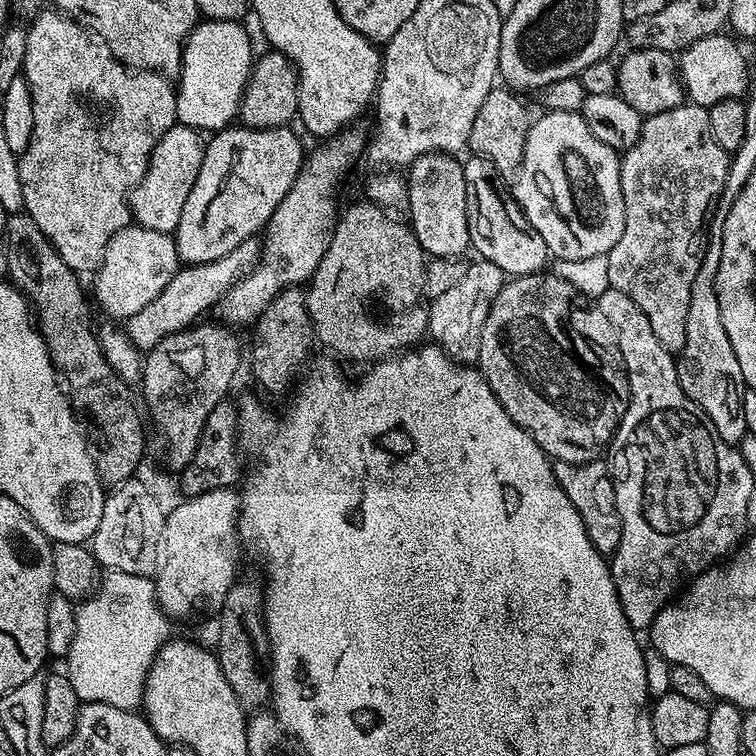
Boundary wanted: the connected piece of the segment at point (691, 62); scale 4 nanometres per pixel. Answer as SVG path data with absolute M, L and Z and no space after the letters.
M724 35L698 38L694 46L685 48L678 56L678 71L687 99L706 109L713 108L723 100L740 100L747 93L750 83L748 64L735 44L737 41L731 35Z

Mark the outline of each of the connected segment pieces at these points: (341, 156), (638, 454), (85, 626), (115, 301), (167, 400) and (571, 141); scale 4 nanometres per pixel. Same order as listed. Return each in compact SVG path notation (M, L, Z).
M345 130L321 143L324 144L321 148L307 153L294 186L290 186L286 198L282 198L263 229L258 263L218 303L219 319L225 325L251 325L282 289L300 286L312 279L313 272L326 254L330 233L338 216L336 191L347 178L348 171L355 166L356 159L366 152L366 136L352 131Z
M608 286L605 287L601 296L595 297L594 304L600 311L601 318L608 323L609 330L616 335L614 347L620 353L620 361L624 364L624 373L628 376L628 409L620 419L620 424L612 435L610 445L610 453L612 452L610 475L616 495L616 509L620 515L620 525L622 526L622 538L618 542L615 552L611 553L610 567L614 578L614 586L618 590L618 602L622 602L622 614L626 614L626 622L630 622L630 626L634 629L643 630L644 628L644 630L648 630L651 629L654 618L664 608L665 604L669 603L685 587L686 582L699 576L701 572L711 568L713 564L723 561L745 539L750 528L747 506L755 483L739 447L722 442L722 438L718 438L718 434L709 424L708 419L704 417L700 408L682 390L682 386L678 382L676 360L673 353L668 352L666 346L662 346L662 342L658 342L646 314L642 314L642 310L638 310L638 306L634 306L634 298L622 294L622 290L614 290L611 286Z
M105 571L91 595L76 604L74 642L70 642L70 650L66 657L66 675L70 686L74 686L74 694L78 694L84 704L139 709L144 699L144 683L150 666L160 647L169 639L168 624L169 617L160 609L156 600L156 585L149 577Z
M139 226L123 228L110 238L102 262L94 273L96 300L108 318L125 322L154 301L181 267L176 241L169 233Z
M220 322L202 323L161 338L142 360L144 400L164 439L164 460L176 474L194 458L210 410L229 395L228 387L240 368L240 344L232 333L235 331Z
M549 112L536 116L528 127L526 150L520 171L514 177L510 191L516 198L530 226L546 242L556 260L581 260L595 256L607 257L608 251L622 238L624 229L624 199L620 185L620 156L617 149L598 142L590 134L580 112Z

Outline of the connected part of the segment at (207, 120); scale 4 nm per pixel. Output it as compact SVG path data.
M204 20L197 23L188 35L188 41L184 43L184 56L180 59L176 88L176 118L187 128L195 128L204 134L215 134L237 119L240 99L244 97L244 87L248 84L248 76L254 63L252 40L244 26L234 20Z

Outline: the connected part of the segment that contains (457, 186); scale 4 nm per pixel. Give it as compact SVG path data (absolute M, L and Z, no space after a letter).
M432 152L418 157L406 172L408 182L407 215L412 215L410 227L416 240L424 247L425 253L432 258L459 258L464 251L469 251L468 207L466 206L466 178L463 163L455 155L445 152Z

